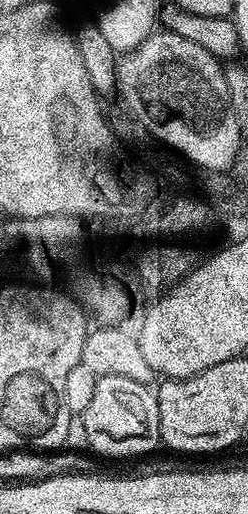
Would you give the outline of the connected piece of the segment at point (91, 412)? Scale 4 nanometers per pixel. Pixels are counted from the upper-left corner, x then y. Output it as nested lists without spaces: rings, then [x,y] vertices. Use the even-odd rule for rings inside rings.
[[[112,375],[97,380],[91,405],[87,405],[79,417],[91,450],[113,459],[129,459],[132,455],[145,455],[162,446],[159,405],[156,394],[149,389],[146,384],[131,381],[129,377]]]

